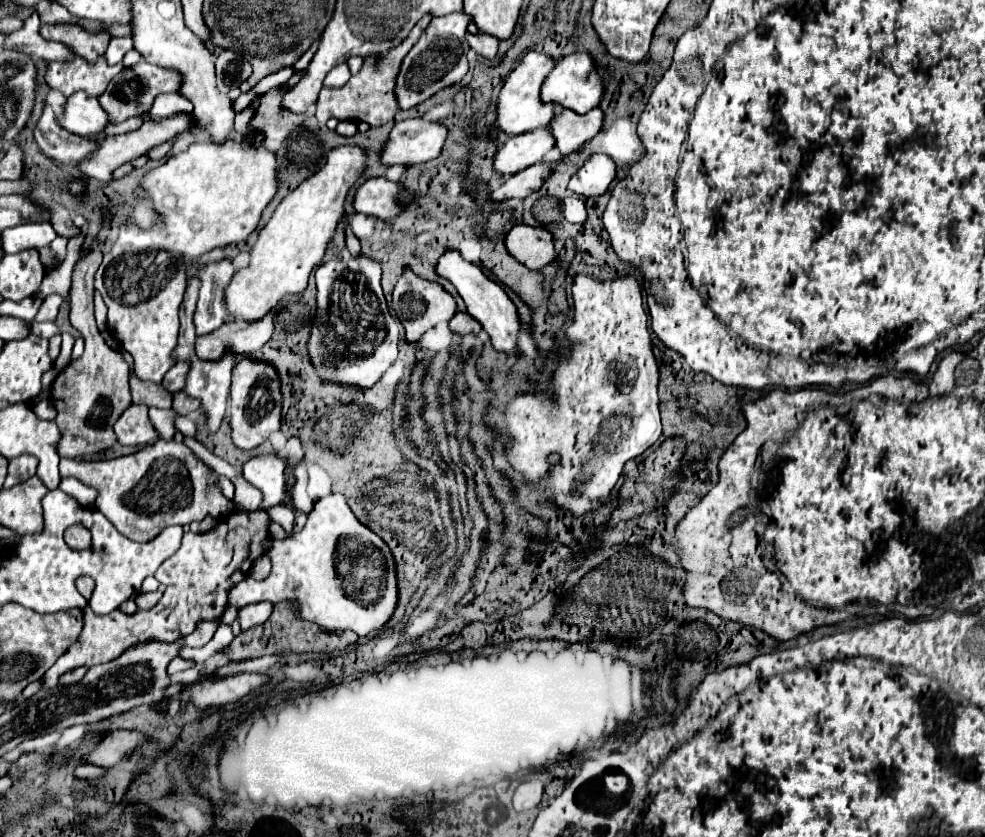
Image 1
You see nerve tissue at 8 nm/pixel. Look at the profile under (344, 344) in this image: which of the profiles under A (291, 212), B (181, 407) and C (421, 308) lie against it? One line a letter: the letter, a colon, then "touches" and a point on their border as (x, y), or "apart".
A: touches (318, 265)
B: apart
C: touches (397, 320)

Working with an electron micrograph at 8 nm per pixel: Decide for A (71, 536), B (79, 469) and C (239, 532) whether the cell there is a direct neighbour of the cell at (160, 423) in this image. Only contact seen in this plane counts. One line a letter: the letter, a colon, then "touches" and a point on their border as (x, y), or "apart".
A: apart
B: touches (165, 439)
C: apart

